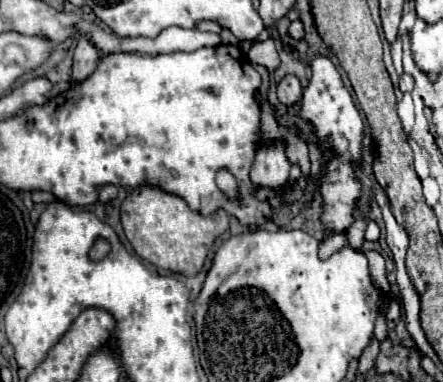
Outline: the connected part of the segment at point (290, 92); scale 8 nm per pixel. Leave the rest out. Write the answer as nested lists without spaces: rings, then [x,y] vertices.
[[[297,76],[281,78],[281,82],[277,84],[277,98],[285,106],[291,106],[291,104],[299,102],[299,98],[301,98],[301,82],[297,80]]]

